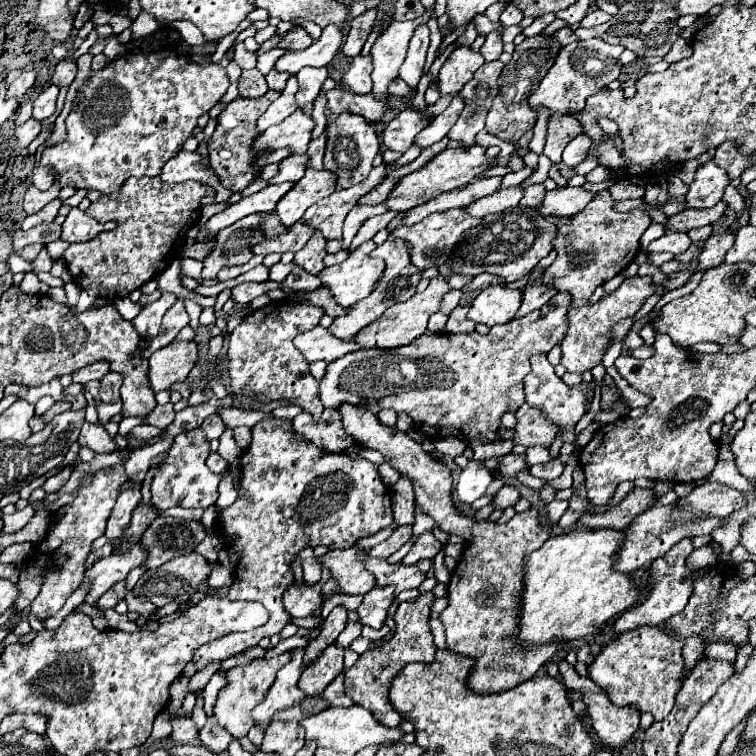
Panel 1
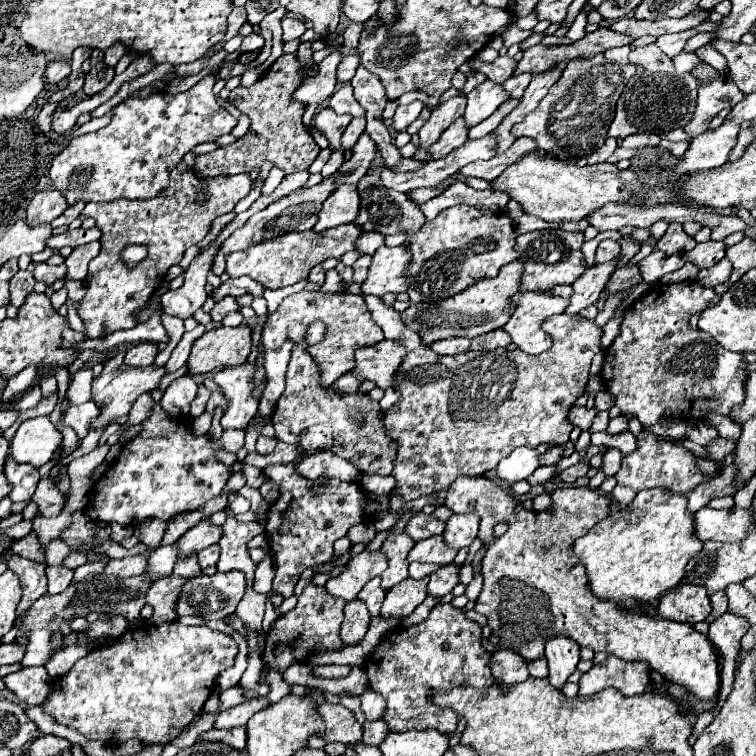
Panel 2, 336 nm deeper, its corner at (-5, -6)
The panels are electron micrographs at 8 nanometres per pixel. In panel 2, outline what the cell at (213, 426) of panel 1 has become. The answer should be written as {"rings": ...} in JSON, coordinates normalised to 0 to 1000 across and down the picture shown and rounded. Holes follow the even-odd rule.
{"rings":[[[325,479],[320,484],[294,487],[283,495],[283,505],[304,526],[302,545],[291,556],[294,566],[325,566],[328,556],[339,548],[341,526],[333,521],[339,487],[341,487],[339,479],[336,481]]]}

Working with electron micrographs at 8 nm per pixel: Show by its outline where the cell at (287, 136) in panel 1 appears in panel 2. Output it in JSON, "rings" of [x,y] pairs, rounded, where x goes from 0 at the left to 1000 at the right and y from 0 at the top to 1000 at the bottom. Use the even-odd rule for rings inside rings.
{"rings":[[[426,143],[415,153],[415,169],[431,180],[431,185],[437,188],[439,198],[447,198],[450,196],[450,183],[455,177],[458,167],[463,164],[463,159],[466,159],[463,151],[450,153],[439,143]]]}

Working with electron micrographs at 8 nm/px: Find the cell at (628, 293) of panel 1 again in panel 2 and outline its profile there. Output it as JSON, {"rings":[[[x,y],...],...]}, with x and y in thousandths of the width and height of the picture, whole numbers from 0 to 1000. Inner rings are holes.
{"rings":[[[921,370],[899,373],[899,376],[884,376],[876,381],[862,381],[857,389],[844,394],[825,415],[820,426],[820,442],[810,452],[810,458],[799,468],[799,489],[796,489],[796,505],[807,521],[815,524],[815,537],[823,542],[823,548],[841,550],[852,563],[873,561],[884,550],[902,550],[902,556],[910,558],[931,558],[942,563],[934,556],[934,548],[944,545],[952,550],[966,553],[966,545],[971,537],[979,537],[987,526],[984,508],[989,503],[987,492],[987,476],[979,466],[966,466],[947,455],[937,442],[929,437],[913,434],[913,418],[931,413],[937,405],[950,402],[952,392],[942,381],[926,378]]]}

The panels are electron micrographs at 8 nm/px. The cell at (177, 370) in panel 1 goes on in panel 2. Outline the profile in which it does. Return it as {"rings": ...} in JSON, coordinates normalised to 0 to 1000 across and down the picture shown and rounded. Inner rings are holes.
{"rings":[[[317,429],[312,434],[280,434],[265,444],[249,474],[251,495],[272,495],[296,484],[323,481],[333,460],[333,434]]]}

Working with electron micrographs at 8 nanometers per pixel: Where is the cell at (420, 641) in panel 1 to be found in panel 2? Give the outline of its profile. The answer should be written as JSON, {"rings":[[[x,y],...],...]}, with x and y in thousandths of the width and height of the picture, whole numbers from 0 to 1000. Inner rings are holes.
{"rings":[[[579,799],[561,823],[516,836],[496,856],[484,877],[487,905],[513,926],[508,955],[516,968],[574,963],[587,971],[601,971],[603,942],[571,929],[571,907],[595,907],[595,913],[603,907],[648,910],[653,905],[648,886],[651,870],[635,854],[635,847],[638,831],[619,820],[608,804],[601,804],[598,799]]]}

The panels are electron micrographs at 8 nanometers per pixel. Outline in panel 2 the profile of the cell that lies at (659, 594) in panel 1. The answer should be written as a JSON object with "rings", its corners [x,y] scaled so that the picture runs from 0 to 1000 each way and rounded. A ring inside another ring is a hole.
{"rings":[[[899,772],[884,786],[876,788],[870,812],[881,820],[921,825],[937,817],[942,810],[939,791],[934,786],[931,775],[915,775],[915,772]]]}

